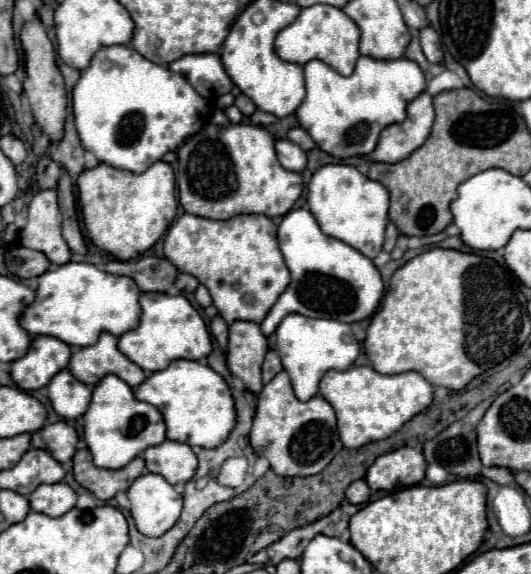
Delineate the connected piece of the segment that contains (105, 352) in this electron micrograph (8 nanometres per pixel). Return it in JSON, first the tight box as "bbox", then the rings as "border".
{"bbox":[68,332,146,388],"border":[[[104,332],[100,334],[96,344],[84,346],[72,352],[70,364],[68,364],[70,374],[88,386],[98,384],[98,380],[106,374],[116,374],[132,388],[142,384],[142,380],[146,378],[146,372],[138,368],[132,360],[122,356],[122,352],[118,352],[116,342],[118,342],[116,336]]]}

